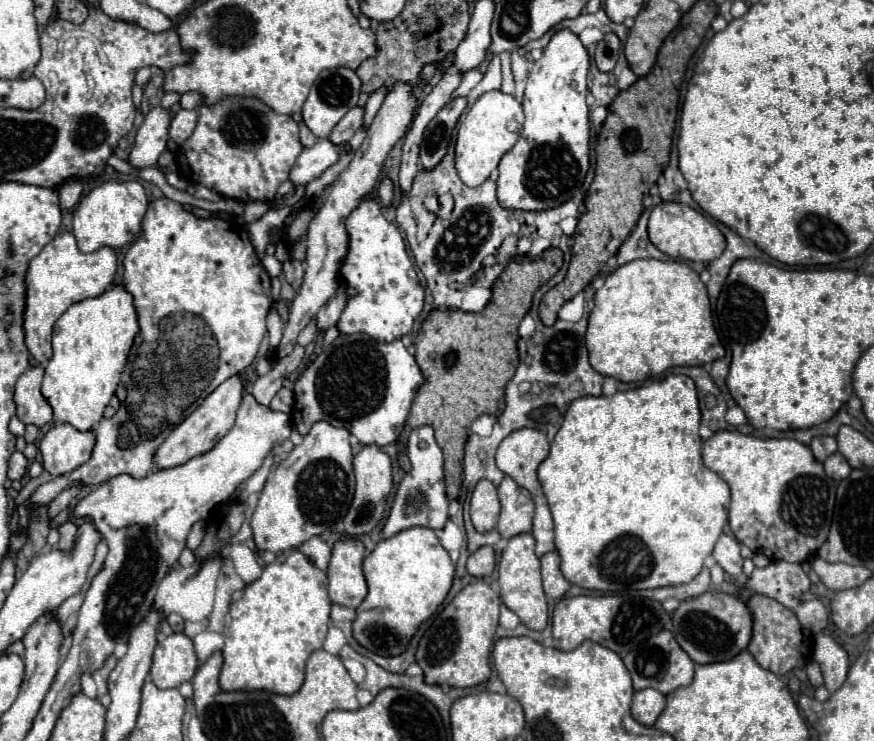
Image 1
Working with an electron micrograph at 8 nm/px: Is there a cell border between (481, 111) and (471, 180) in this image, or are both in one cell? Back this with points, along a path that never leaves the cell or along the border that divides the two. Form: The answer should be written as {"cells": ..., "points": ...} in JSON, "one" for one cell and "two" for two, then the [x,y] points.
{"cells":"one","points":[[482,124],[483,140]]}

